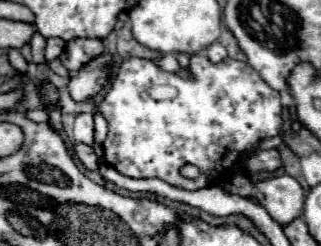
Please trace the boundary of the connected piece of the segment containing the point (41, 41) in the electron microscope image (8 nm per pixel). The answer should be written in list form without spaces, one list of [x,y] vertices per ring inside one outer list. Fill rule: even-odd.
[[[36,31],[36,33],[32,35],[30,45],[32,45],[32,59],[34,59],[34,63],[44,63],[44,47],[46,47],[46,39]]]

